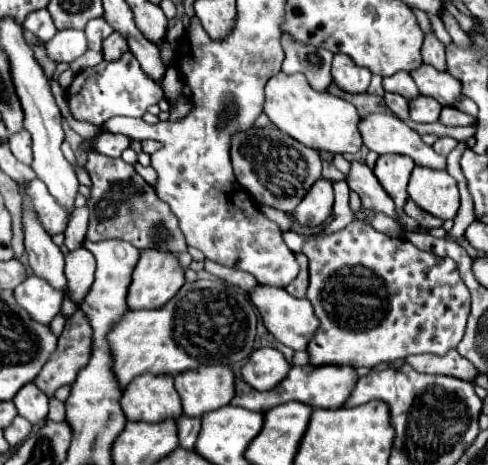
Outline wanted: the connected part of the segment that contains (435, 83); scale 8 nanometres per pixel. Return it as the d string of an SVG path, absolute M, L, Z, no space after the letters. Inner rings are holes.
M422 65L418 71L410 73L422 95L436 99L442 107L454 107L462 97L462 83L454 79L450 73L434 71L434 67Z

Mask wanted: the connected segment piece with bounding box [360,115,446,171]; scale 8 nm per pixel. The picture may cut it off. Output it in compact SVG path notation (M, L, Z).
M396 115L364 117L360 131L364 145L378 155L406 155L420 167L430 167L438 171L446 169L446 157L432 151L432 147L426 145L420 135Z

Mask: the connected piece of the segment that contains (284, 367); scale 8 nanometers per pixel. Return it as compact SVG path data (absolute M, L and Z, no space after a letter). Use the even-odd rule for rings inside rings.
M264 347L252 351L248 363L242 367L242 379L258 391L268 391L286 377L290 367L292 365L278 349Z

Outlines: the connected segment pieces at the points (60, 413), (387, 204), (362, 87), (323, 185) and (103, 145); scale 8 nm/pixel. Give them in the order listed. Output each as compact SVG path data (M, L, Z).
M50 397L50 411L48 411L48 419L65 419L66 411L65 404L62 401L58 401L56 397Z
M350 161L350 173L346 175L346 183L352 191L356 191L362 197L364 209L374 209L378 213L396 217L392 199L386 195L386 191L382 191L382 185L378 183L378 179L366 163Z
M340 53L334 55L332 79L344 91L350 91L350 93L366 91L370 85L370 77L372 77L372 73L366 71L364 67L358 67L356 63L352 63L352 59L348 59L348 55L340 55Z
M318 179L294 209L294 217L306 227L318 227L332 215L332 203L332 183L326 179Z
M104 133L104 135L98 137L94 151L102 153L102 155L108 155L108 157L120 157L122 151L130 147L130 143L132 143L132 139L128 135Z

